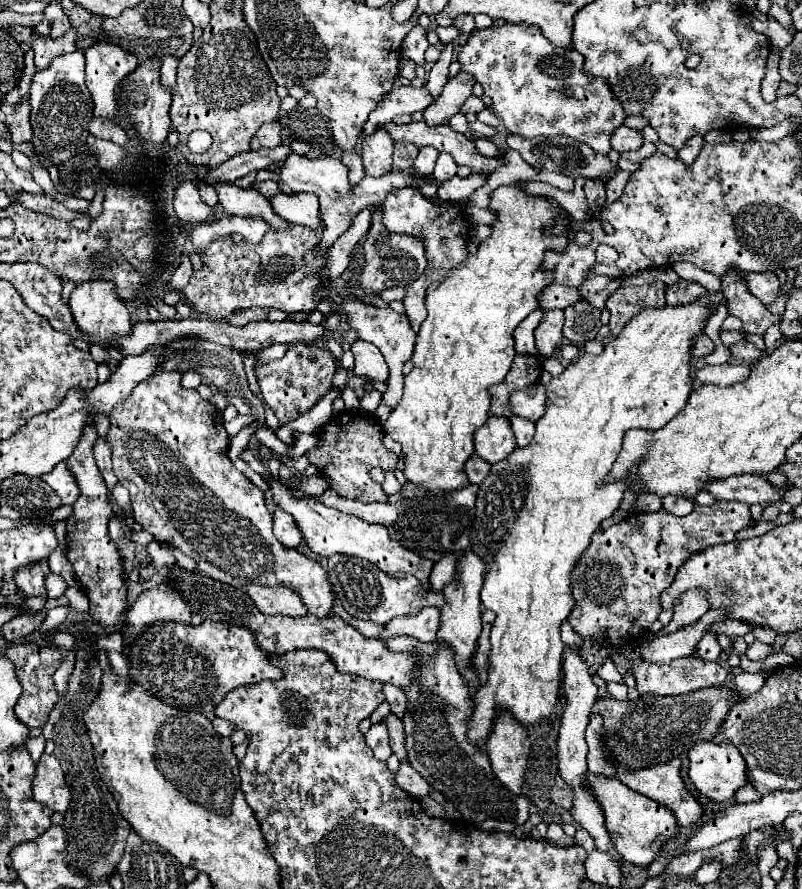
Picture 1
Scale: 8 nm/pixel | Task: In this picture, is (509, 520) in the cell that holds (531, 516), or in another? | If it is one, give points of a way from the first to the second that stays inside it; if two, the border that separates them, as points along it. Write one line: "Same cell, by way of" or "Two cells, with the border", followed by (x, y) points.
Same cell, by way of (518, 525)

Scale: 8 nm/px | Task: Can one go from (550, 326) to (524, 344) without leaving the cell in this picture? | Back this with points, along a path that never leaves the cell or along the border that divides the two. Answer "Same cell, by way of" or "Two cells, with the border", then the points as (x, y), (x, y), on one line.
Two cells, with the border (538, 354), (535, 345), (534, 330), (542, 321), (542, 318), (544, 318), (546, 310)

